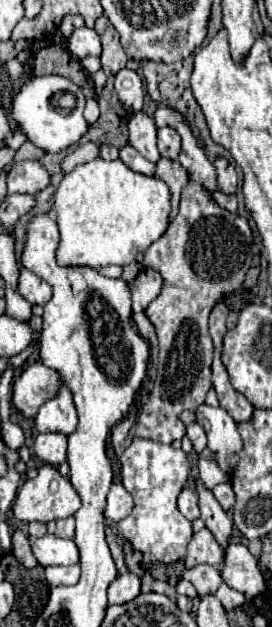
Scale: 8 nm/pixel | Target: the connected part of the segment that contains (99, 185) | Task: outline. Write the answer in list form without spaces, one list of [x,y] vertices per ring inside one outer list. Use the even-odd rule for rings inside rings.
[[[97,157],[93,161],[77,165],[71,173],[61,179],[53,195],[53,209],[61,233],[61,241],[57,247],[57,263],[61,267],[85,265],[101,269],[109,265],[133,263],[133,257],[143,255],[153,241],[159,241],[165,235],[171,213],[171,191],[165,181],[143,173],[135,173],[121,159],[105,161]]]

